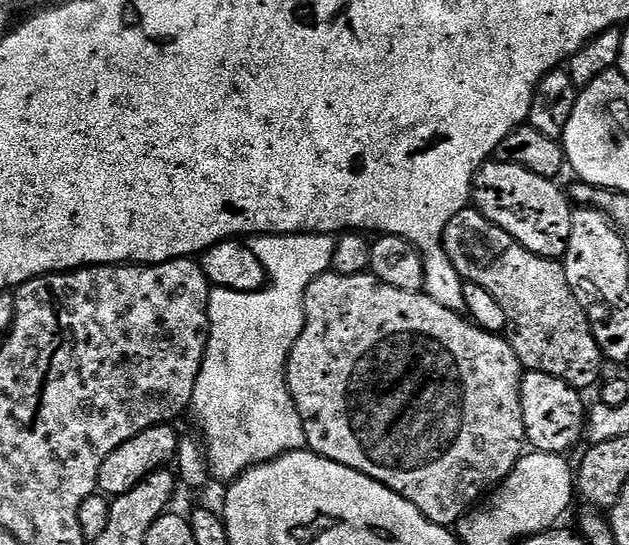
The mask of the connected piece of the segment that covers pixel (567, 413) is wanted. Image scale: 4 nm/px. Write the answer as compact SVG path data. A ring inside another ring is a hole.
M525 371L520 382L524 434L527 443L538 452L568 454L582 440L586 403L579 391L550 374ZM533 444L533 445L532 445Z

